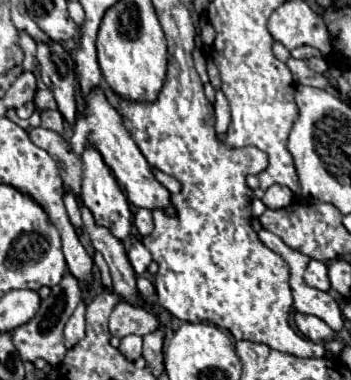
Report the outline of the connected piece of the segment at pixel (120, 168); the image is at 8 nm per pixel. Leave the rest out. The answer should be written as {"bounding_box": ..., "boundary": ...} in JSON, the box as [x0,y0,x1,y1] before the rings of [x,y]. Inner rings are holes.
{"bounding_box":[71,89,177,217],"boundary":[[[95,89],[93,93],[89,93],[85,97],[85,113],[79,115],[79,119],[75,121],[75,127],[73,127],[71,149],[75,151],[75,155],[81,155],[85,151],[85,145],[89,145],[89,143],[103,155],[103,161],[111,167],[119,185],[125,189],[127,199],[133,205],[145,207],[145,209],[151,209],[151,211],[161,209],[171,217],[177,215],[175,209],[171,207],[171,193],[155,179],[155,173],[153,173],[151,165],[147,163],[147,159],[143,157],[139,147],[131,139],[129,131],[123,127],[119,113],[107,101],[103,89]]]}

